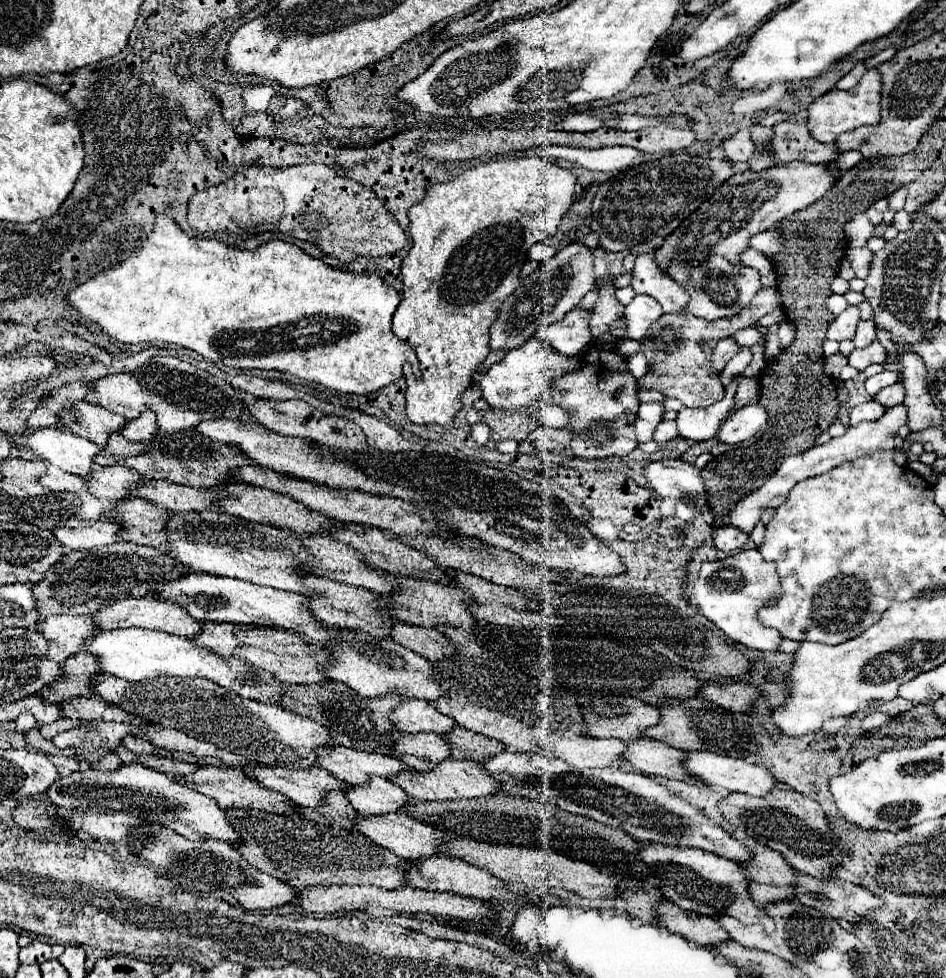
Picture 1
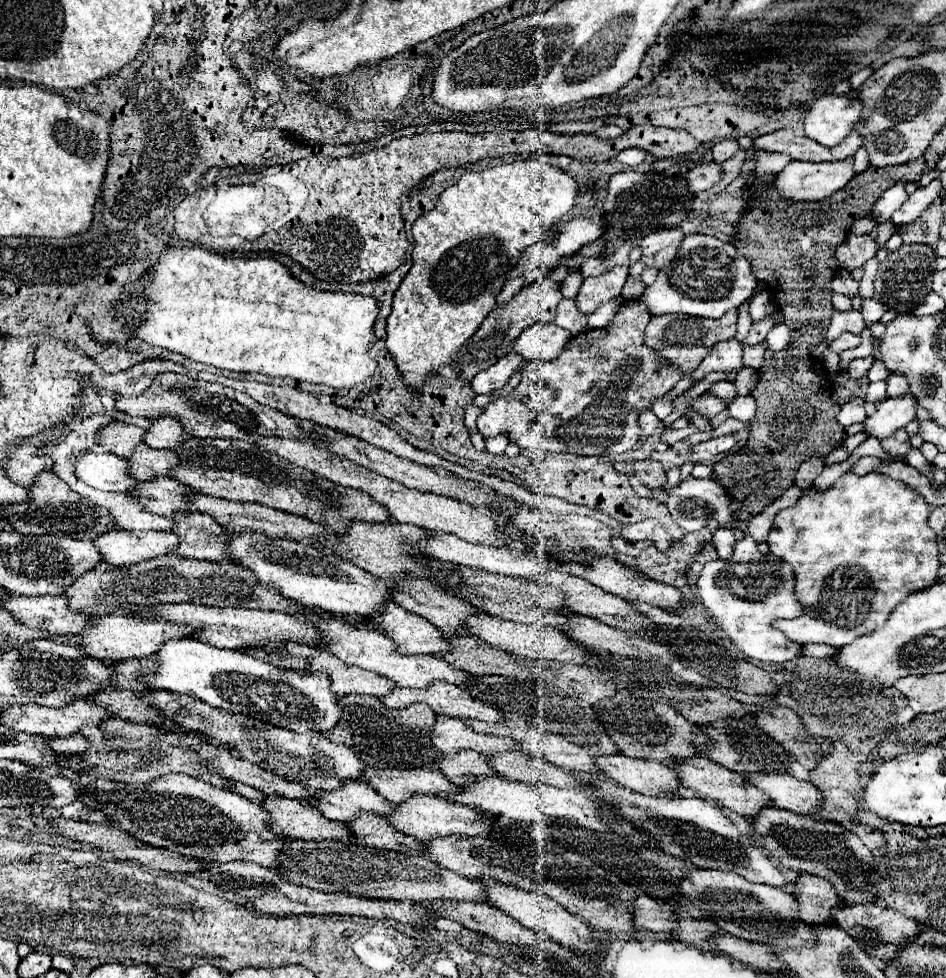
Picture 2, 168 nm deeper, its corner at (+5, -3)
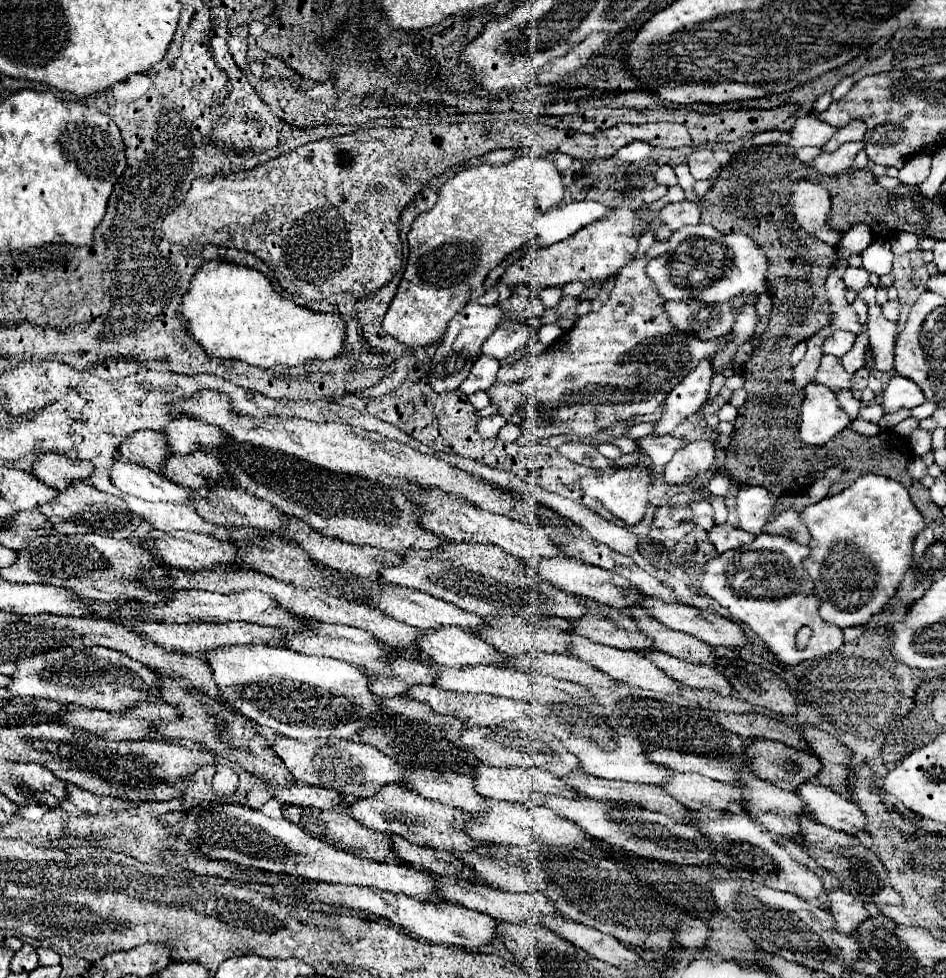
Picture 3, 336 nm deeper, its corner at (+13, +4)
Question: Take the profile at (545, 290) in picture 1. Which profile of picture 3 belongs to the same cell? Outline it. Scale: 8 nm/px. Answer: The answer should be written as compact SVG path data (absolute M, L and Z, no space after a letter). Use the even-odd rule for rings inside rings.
M468 303L446 327L444 339L438 345L436 355L430 359L430 363L426 365L426 375L428 375L428 383L432 387L432 391L436 393L446 393L452 389L458 389L460 383L468 377L472 363L476 361L476 357L480 357L480 345L486 341L488 333L492 333L492 329L496 329L496 325L504 321L500 317L500 305L494 307L484 307L478 303Z

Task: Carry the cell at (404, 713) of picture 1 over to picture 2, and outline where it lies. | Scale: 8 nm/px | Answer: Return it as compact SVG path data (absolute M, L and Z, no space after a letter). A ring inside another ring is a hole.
M436 716L432 724L432 744L446 754L458 752L462 748L470 748L480 754L494 754L500 750L518 748L518 744L510 738L476 734L472 728L464 726L460 718L448 718L448 716Z

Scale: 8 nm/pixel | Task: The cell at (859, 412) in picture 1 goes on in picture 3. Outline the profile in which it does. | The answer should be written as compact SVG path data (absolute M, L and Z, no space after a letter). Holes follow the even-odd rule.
M810 383L804 389L800 411L800 441L808 447L822 447L850 425L850 417L838 405L836 395L824 385Z

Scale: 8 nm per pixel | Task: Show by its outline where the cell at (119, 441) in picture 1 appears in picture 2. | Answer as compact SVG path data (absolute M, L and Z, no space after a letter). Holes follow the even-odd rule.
M138 444L132 456L126 458L126 464L128 464L128 476L142 482L158 474L164 476L164 472L168 472L168 468L176 464L176 454L172 454L170 450L154 450L146 444Z

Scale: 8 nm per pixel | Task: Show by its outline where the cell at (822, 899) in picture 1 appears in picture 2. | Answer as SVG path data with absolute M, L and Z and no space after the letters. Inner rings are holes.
M872 902L866 904L840 904L832 910L832 922L836 922L846 934L850 934L860 948L864 948L864 952L868 952L870 956L878 958L878 960L886 960L892 962L896 958L896 946L906 942L908 938L912 938L914 934L918 934L922 930L922 924L918 924L912 918L906 918L904 914L900 914L898 910L892 908L880 908Z

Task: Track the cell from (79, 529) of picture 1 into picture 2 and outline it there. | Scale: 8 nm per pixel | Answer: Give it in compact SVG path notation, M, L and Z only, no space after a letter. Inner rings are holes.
M108 530L94 540L94 546L108 564L124 566L170 554L176 548L176 542L172 532Z

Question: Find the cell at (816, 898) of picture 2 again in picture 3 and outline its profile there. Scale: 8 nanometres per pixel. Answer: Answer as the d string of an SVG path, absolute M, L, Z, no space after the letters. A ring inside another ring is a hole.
M844 889L830 891L828 907L836 919L836 929L844 935L854 935L860 929L860 925L872 917L864 903L860 903L854 895L850 895Z

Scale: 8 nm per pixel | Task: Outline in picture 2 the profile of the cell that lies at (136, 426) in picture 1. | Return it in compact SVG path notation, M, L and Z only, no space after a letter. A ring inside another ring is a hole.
M156 418L146 430L144 444L152 448L174 448L182 436L180 424L172 418Z

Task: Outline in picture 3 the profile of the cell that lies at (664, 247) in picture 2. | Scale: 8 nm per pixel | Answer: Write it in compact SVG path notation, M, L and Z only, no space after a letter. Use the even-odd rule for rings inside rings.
M680 201L680 203L668 203L660 209L660 221L668 223L670 229L682 229L686 225L698 225L700 223L700 205L696 201Z

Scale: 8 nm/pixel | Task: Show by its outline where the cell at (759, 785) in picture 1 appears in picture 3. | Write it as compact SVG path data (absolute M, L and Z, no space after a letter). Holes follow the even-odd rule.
M808 783L798 789L798 795L804 797L808 809L812 809L812 819L828 825L830 829L856 835L858 831L866 831L868 817L860 811L858 805L854 805L844 795L832 793L828 787Z

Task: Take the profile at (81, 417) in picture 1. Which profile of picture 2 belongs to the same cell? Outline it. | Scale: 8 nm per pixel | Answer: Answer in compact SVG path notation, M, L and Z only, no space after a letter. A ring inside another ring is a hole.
M120 420L120 422L112 422L112 424L106 424L98 430L98 440L100 440L100 448L104 452L112 452L120 458L128 458L132 454L132 450L142 442L146 430L132 424L132 422L126 422L126 420Z

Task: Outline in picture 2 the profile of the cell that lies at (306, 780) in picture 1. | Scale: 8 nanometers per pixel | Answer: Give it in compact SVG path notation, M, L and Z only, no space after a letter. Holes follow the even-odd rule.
M346 780L336 790L320 790L316 792L308 804L318 808L324 816L330 820L346 822L350 818L356 818L362 810L372 812L376 816L386 816L392 810L392 802L378 796L376 790L368 788L366 784Z

